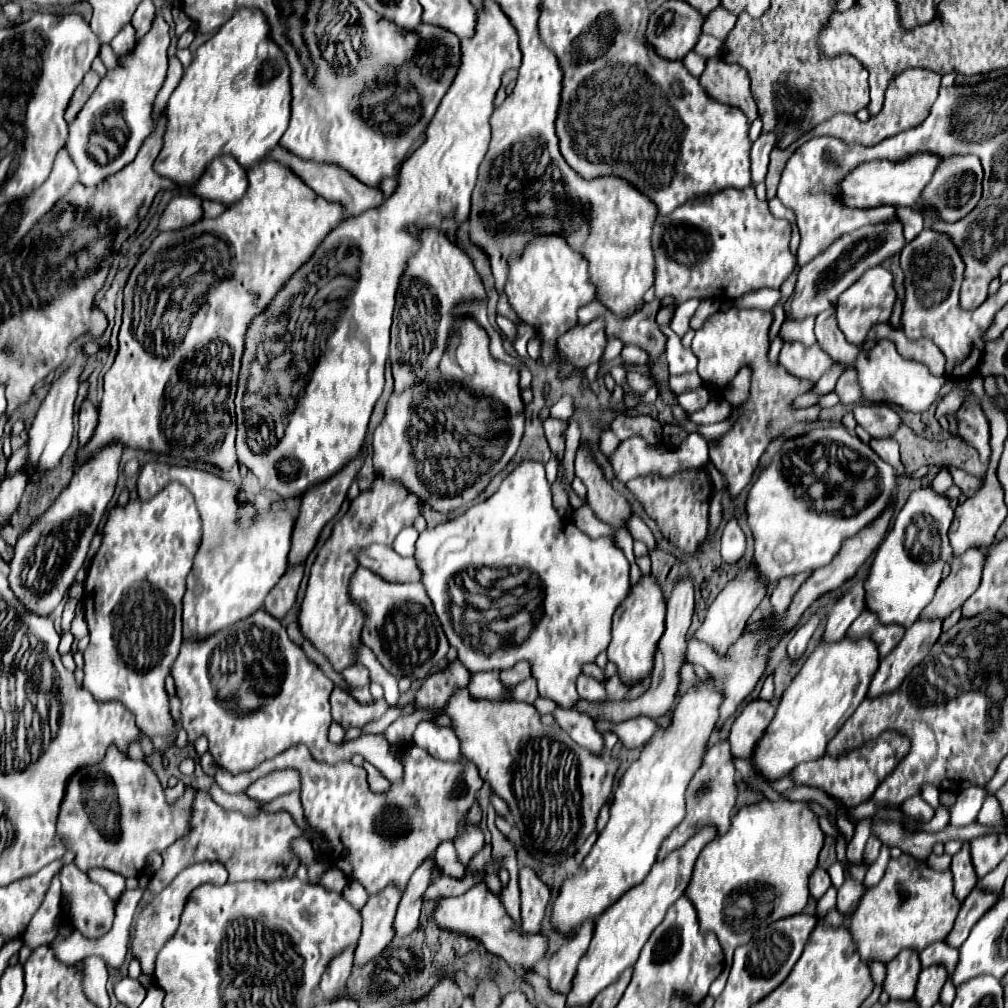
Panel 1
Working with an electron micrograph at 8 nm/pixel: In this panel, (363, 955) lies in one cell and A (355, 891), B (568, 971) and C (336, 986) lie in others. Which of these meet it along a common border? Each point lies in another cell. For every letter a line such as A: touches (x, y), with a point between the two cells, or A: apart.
A: touches (365, 903)
B: apart
C: touches (353, 955)

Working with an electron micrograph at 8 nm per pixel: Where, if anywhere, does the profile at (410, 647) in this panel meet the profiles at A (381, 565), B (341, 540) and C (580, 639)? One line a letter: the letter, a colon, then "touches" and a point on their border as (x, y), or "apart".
A: touches (385, 579)
B: touches (357, 604)
C: touches (436, 613)

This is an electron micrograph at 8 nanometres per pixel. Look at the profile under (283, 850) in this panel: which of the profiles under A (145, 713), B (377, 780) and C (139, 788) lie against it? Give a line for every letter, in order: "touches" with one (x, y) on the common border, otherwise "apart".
A: apart
B: apart
C: touches (189, 827)

